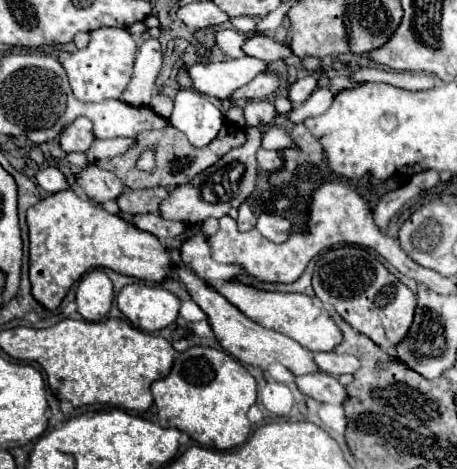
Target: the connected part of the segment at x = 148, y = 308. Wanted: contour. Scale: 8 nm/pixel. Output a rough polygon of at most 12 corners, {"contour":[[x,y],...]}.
{"contour":[[136,282],[116,296],[132,326],[170,326],[180,302],[158,284]]}

